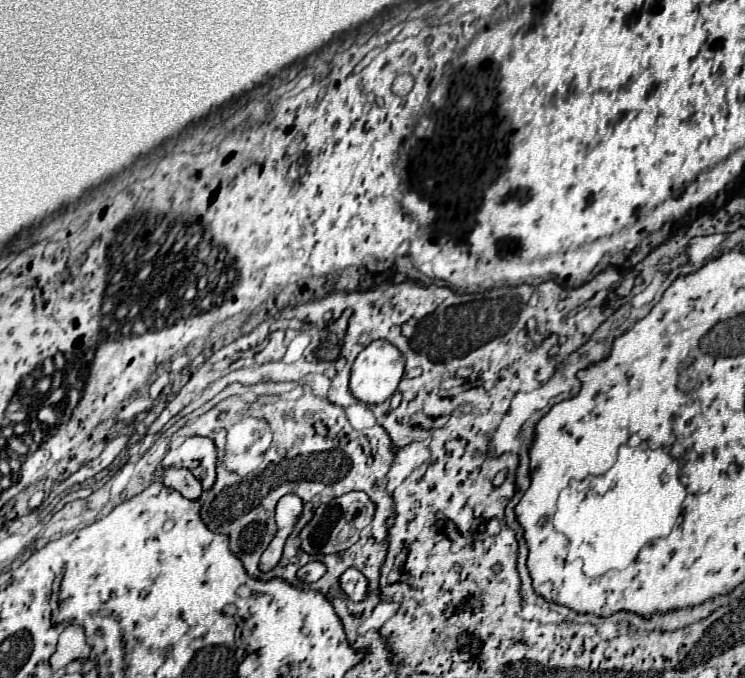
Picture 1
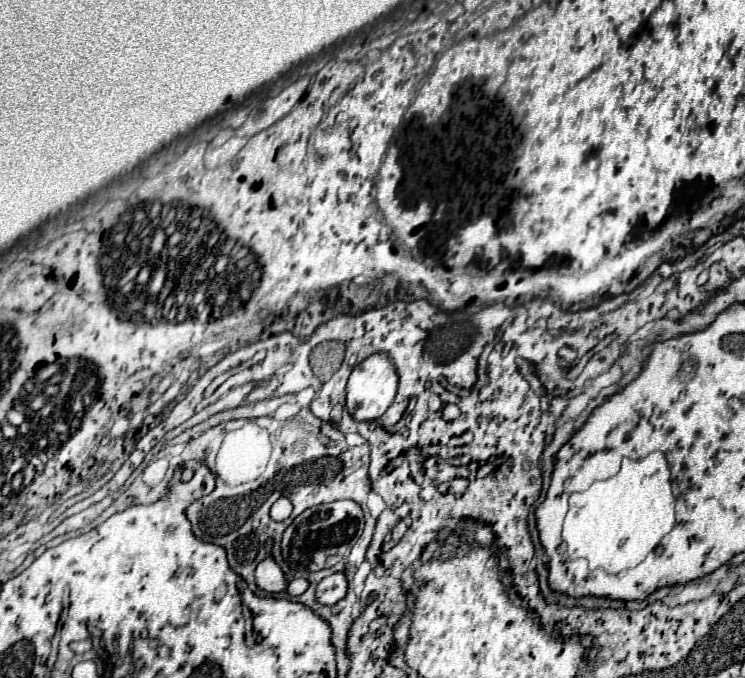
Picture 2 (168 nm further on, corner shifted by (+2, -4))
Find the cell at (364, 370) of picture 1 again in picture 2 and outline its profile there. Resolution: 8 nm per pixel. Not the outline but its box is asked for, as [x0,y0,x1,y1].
[346,354,398,420]

